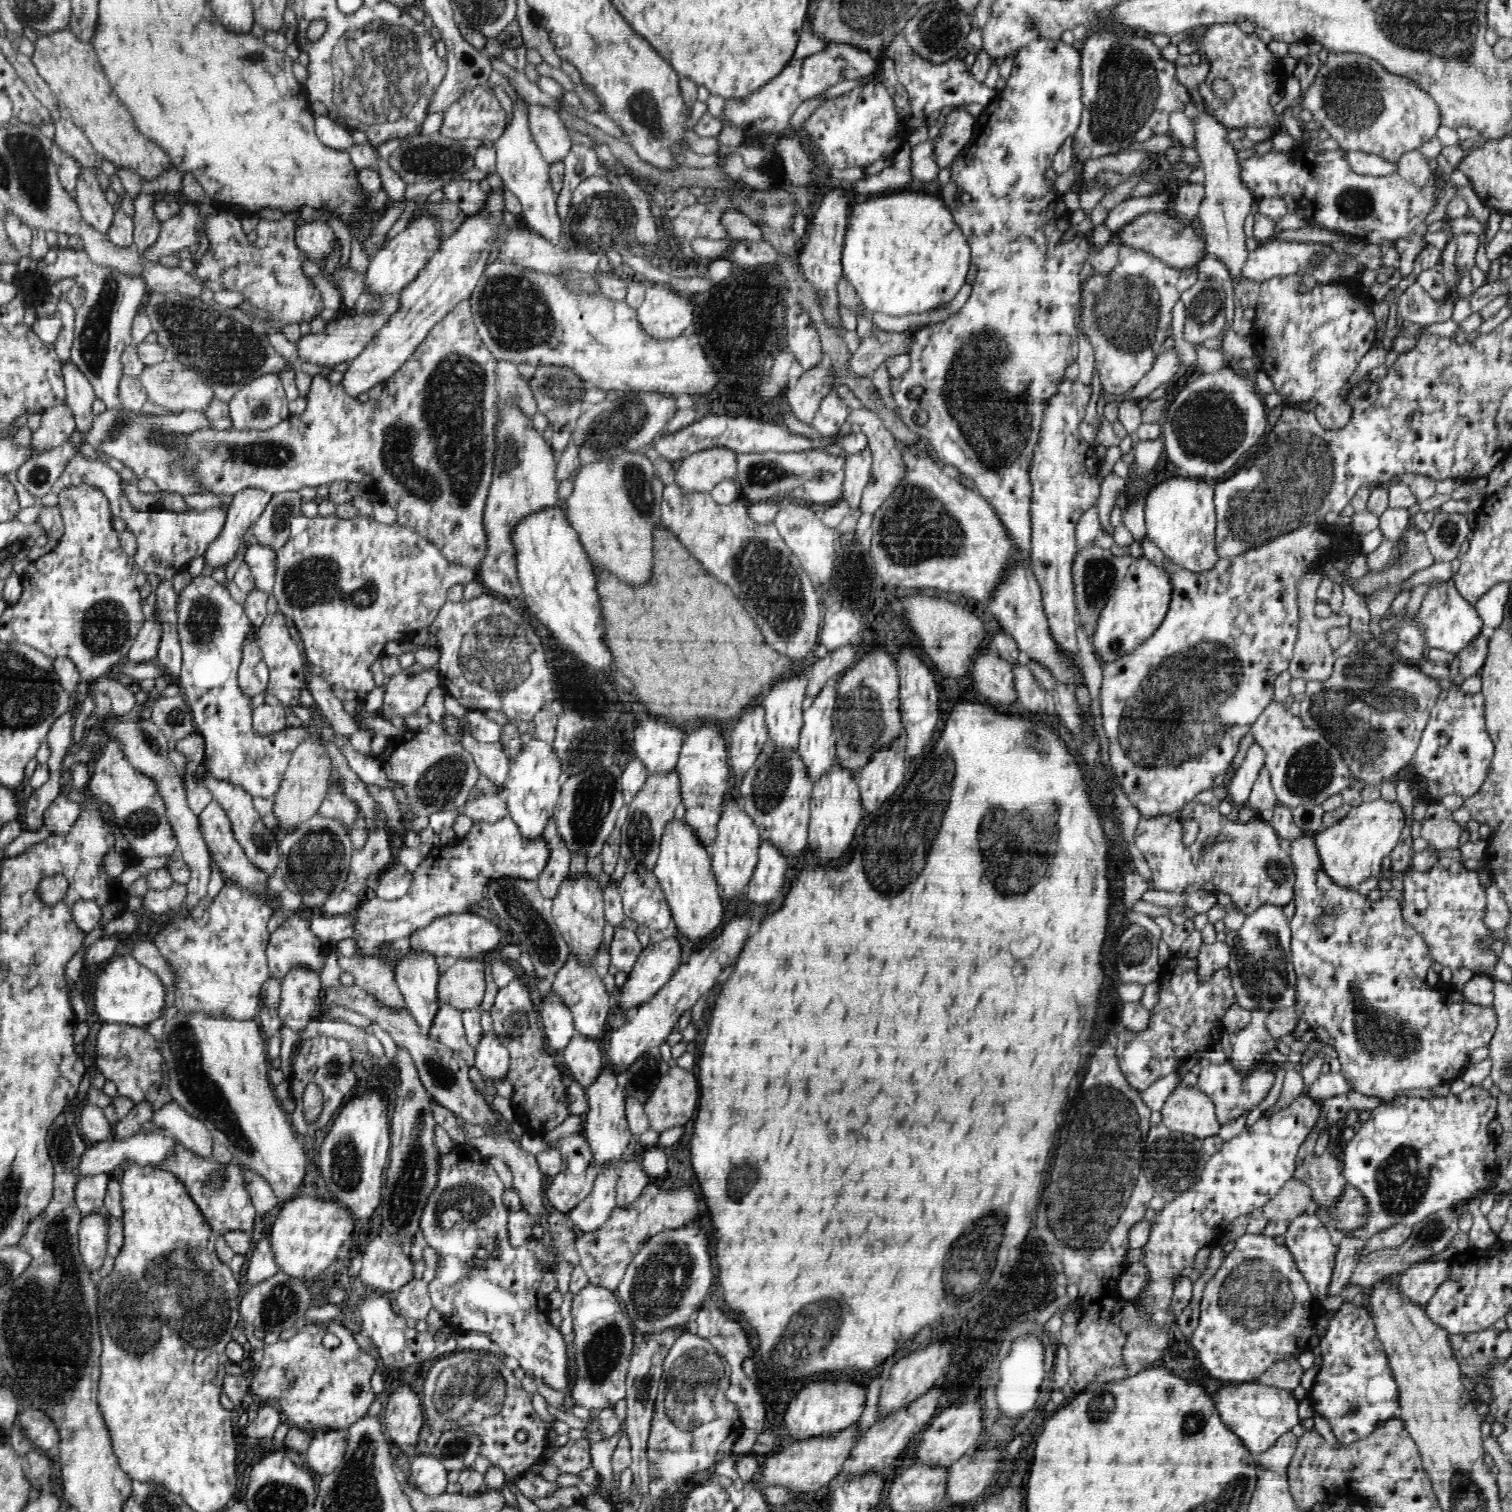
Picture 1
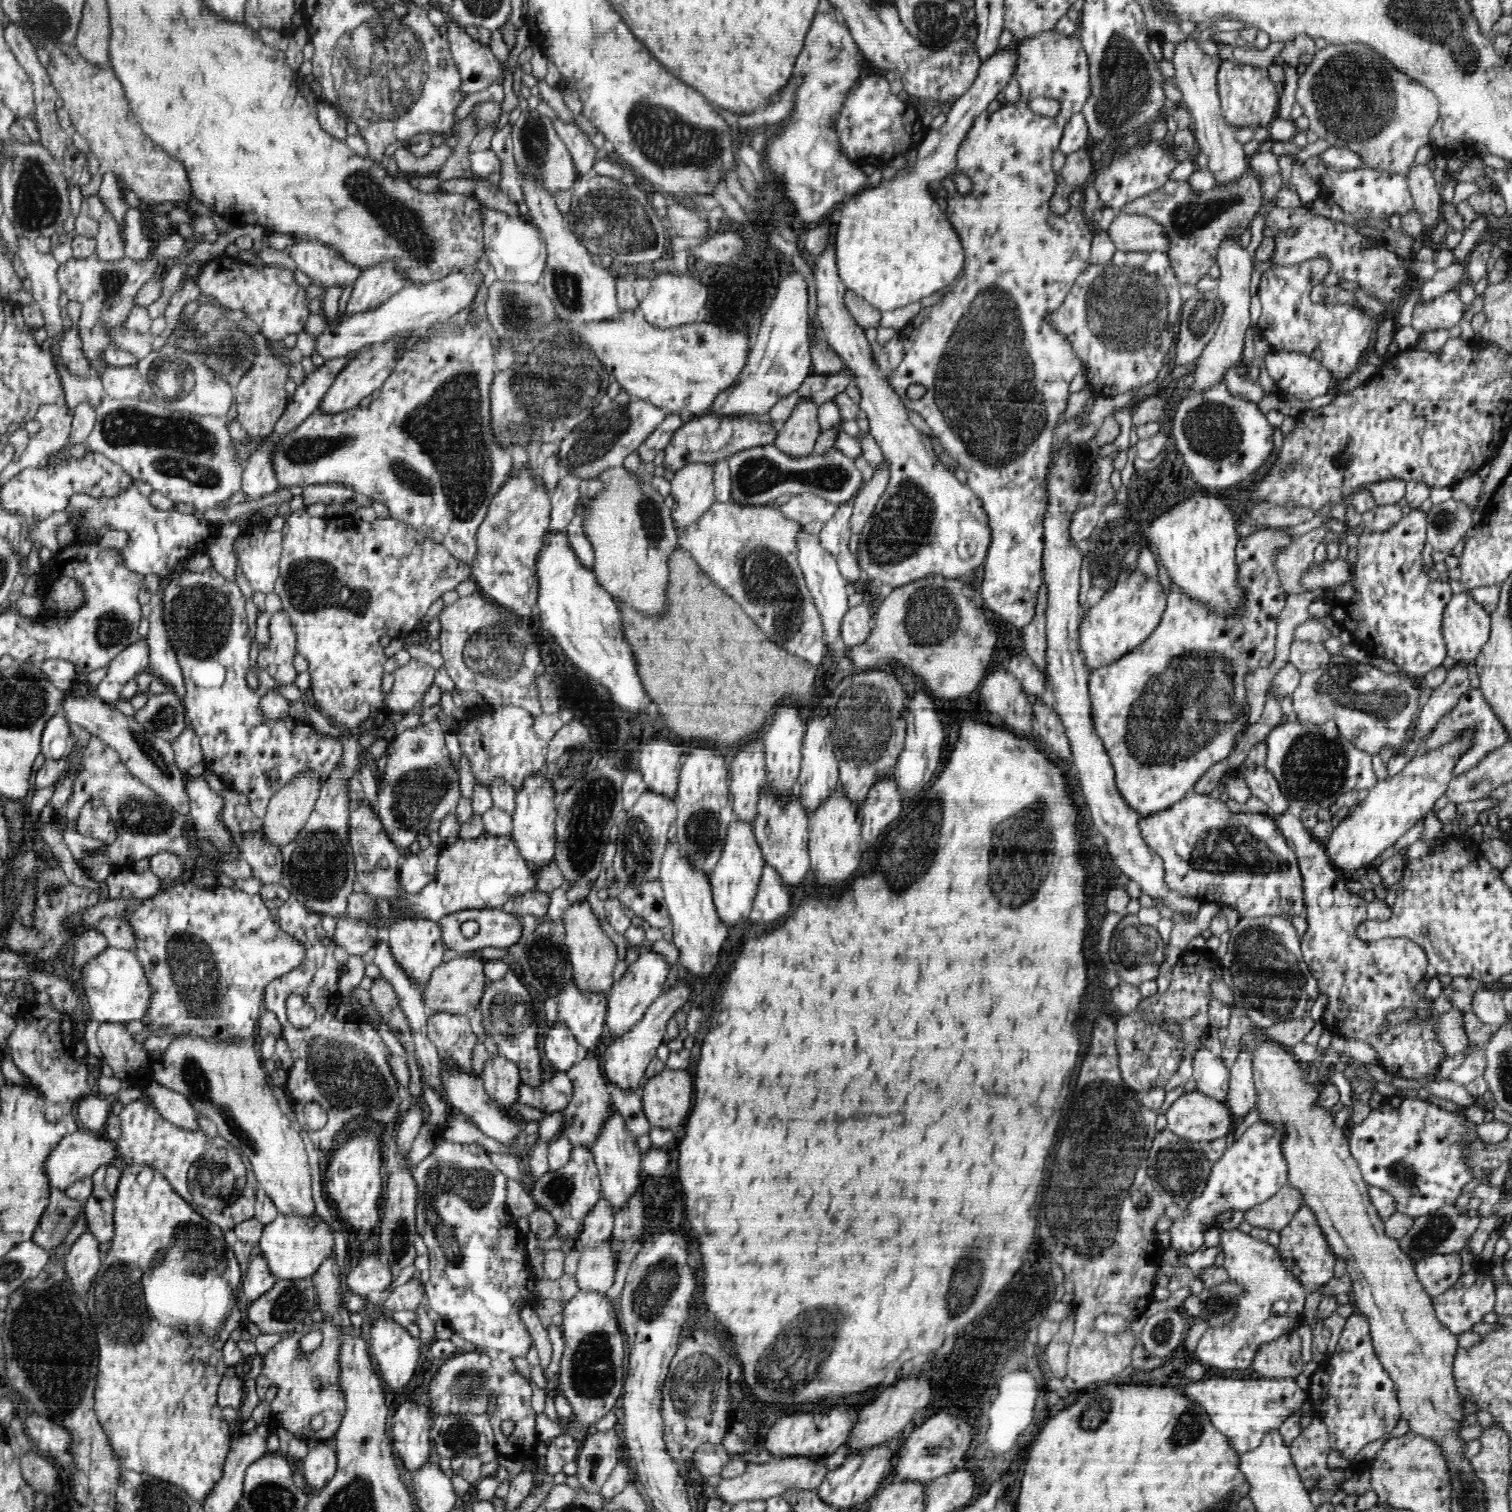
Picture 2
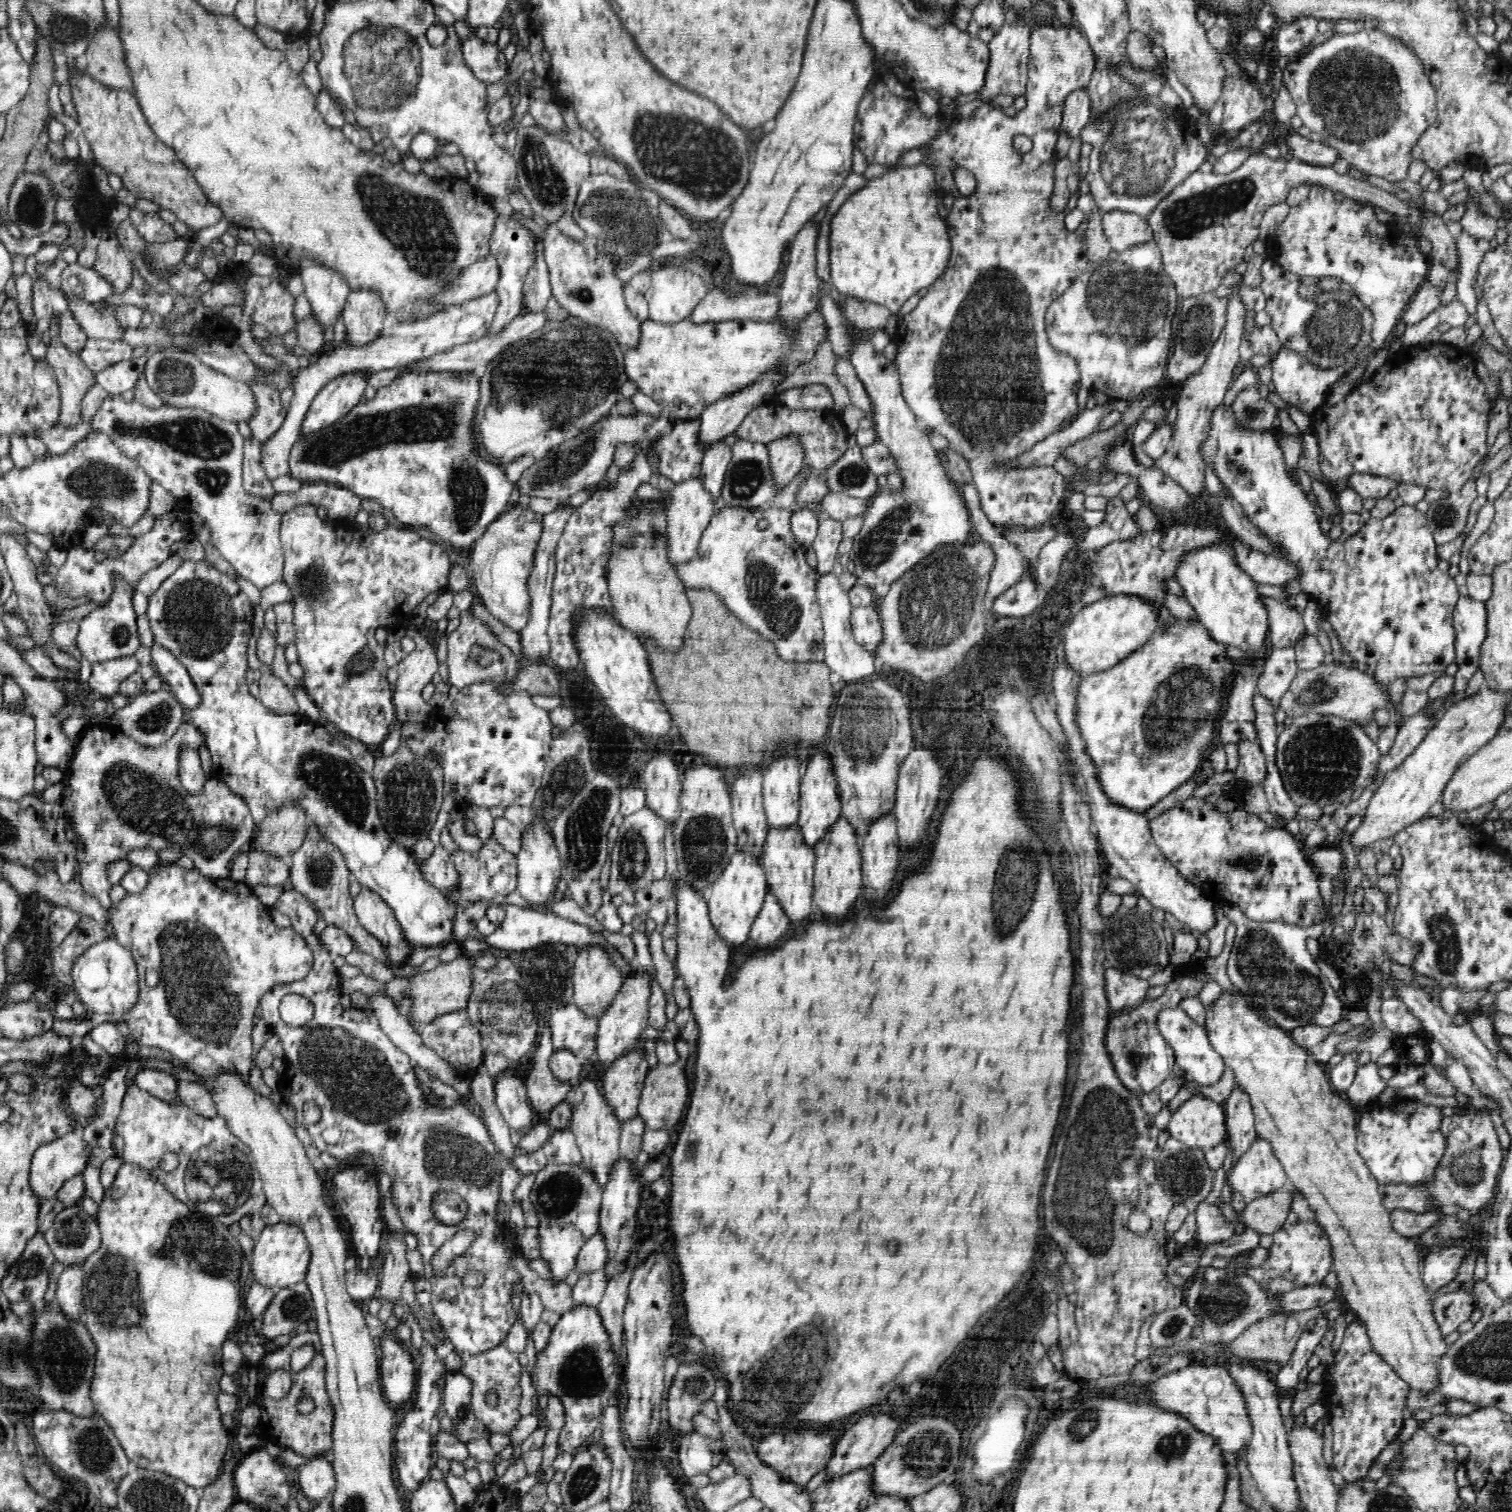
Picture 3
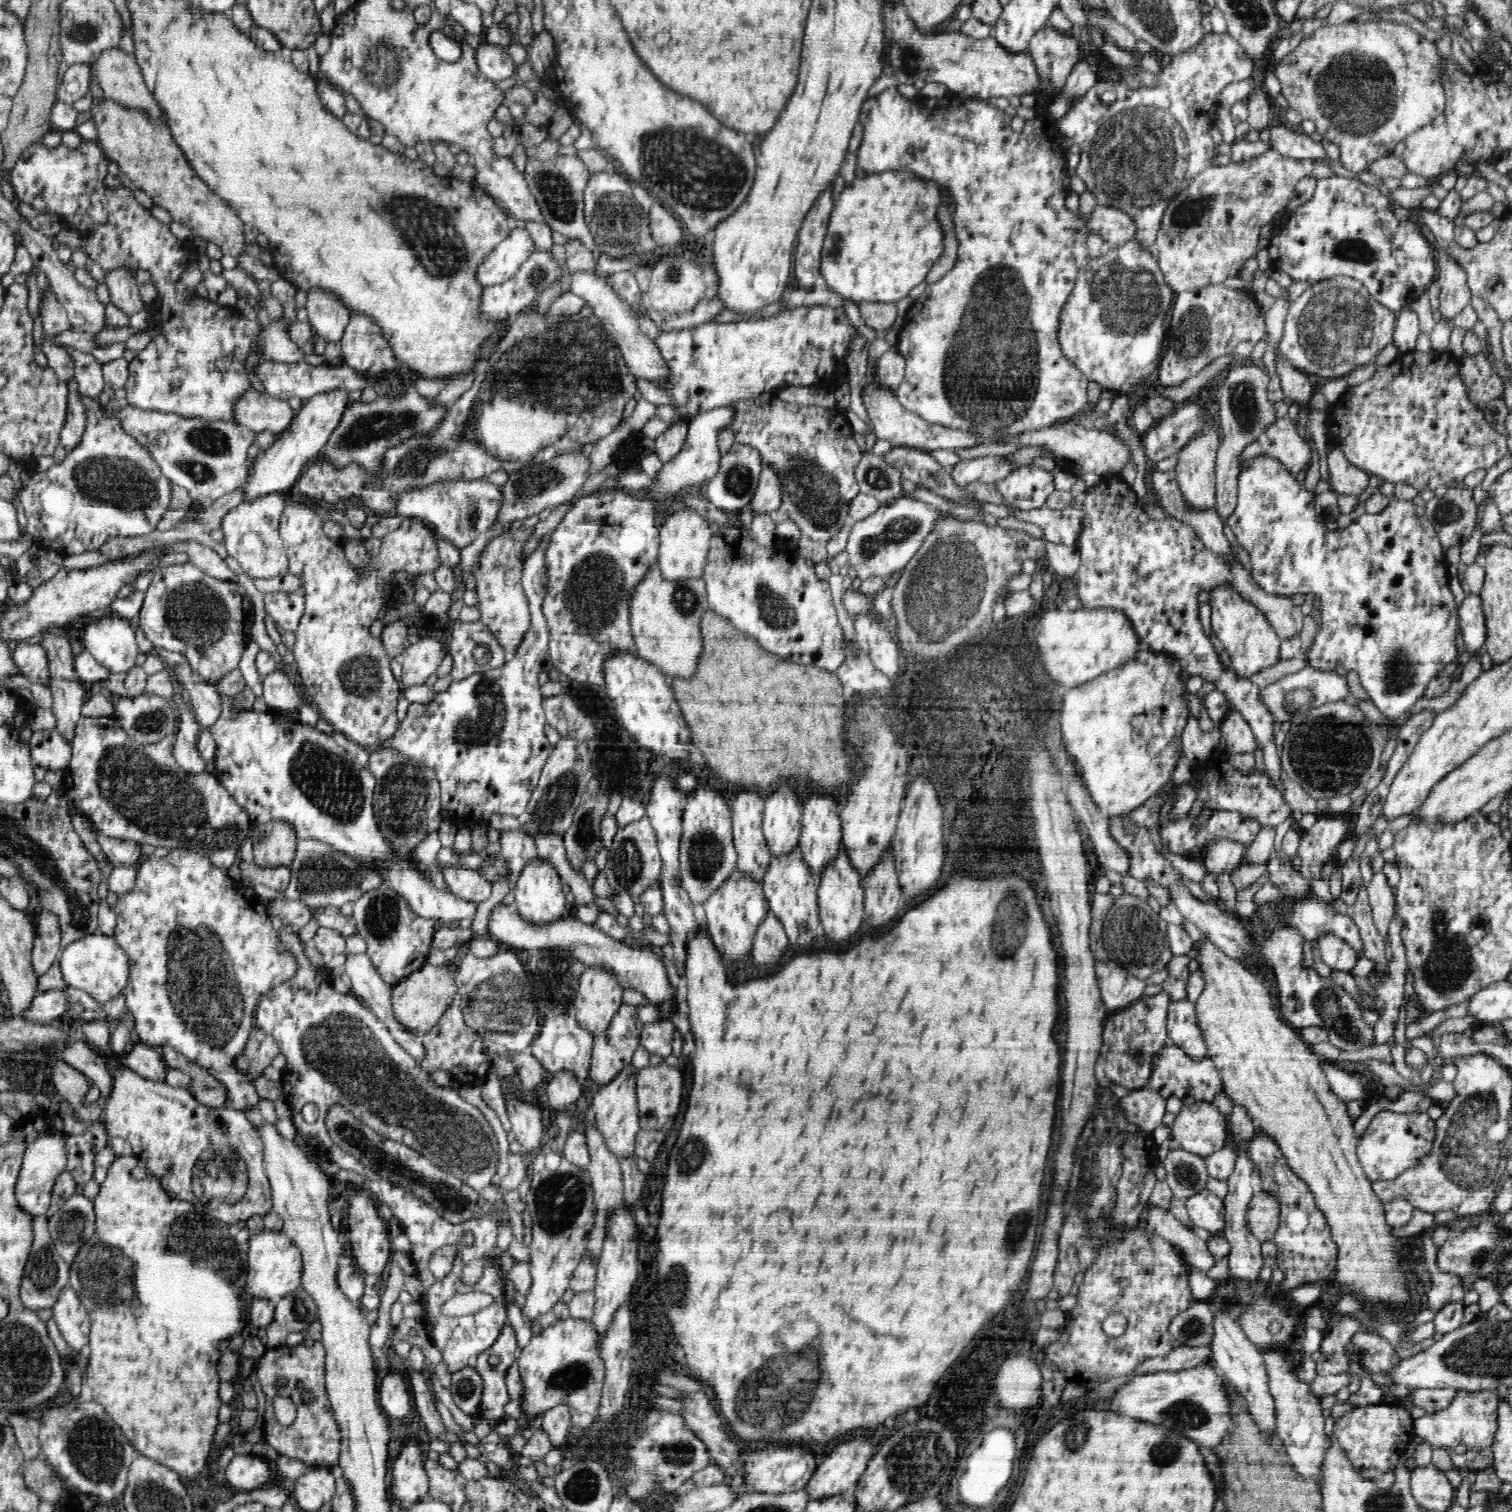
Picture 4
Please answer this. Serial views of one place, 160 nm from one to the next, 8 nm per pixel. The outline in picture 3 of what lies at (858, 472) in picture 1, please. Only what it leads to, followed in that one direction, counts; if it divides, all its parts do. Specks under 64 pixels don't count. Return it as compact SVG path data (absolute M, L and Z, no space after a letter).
M822 521L818 526L817 536L810 548L811 558L816 573L830 574L837 561L838 547L844 538L843 521Z

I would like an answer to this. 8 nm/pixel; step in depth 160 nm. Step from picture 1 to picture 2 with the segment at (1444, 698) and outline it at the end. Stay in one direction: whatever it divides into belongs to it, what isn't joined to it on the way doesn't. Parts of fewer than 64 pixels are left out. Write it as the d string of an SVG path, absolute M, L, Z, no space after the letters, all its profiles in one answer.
M1471 687L1467 692L1461 695L1460 700L1450 709L1450 712L1444 713L1436 721L1433 729L1423 738L1421 745L1417 748L1416 754L1424 753L1426 749L1443 745L1448 739L1461 733L1468 727L1474 727L1476 738L1474 738L1472 748L1468 748L1468 752L1456 763L1453 776L1465 772L1466 769L1472 768L1486 753L1492 752L1493 749L1500 748L1507 740L1507 727L1503 724L1503 721L1499 719L1498 713L1492 710L1491 705L1487 703L1480 689Z

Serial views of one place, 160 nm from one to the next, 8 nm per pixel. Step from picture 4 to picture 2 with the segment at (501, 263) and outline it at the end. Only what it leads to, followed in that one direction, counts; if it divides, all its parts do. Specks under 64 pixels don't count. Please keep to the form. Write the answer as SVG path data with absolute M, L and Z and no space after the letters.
M473 267L468 272L460 269L458 272L428 284L415 284L402 288L400 292L396 292L386 303L376 307L374 311L344 315L329 322L324 332L315 340L315 350L325 360L334 360L334 358L342 358L352 352L364 350L370 345L392 340L393 336L398 333L416 329L426 331L436 323L447 321L459 310L469 308L482 281L483 277L480 271L477 267Z

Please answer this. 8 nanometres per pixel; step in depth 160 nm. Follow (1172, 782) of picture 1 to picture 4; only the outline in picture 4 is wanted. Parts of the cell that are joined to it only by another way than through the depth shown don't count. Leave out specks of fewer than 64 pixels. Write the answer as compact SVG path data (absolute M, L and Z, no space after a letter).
M1140 648L1135 654L1135 658L1128 660L1128 663L1118 670L1108 671L1095 680L1069 689L1062 698L1060 720L1062 720L1062 736L1064 736L1064 746L1066 746L1064 752L1071 758L1071 762L1074 762L1074 768L1078 772L1078 778L1082 780L1085 792L1092 799L1092 802L1096 803L1102 814L1117 817L1124 813L1130 813L1135 808L1142 806L1149 798L1159 794L1166 783L1172 780L1172 772L1178 766L1178 760L1180 760L1180 754L1182 754L1182 732L1184 732L1184 726L1186 726L1188 716L1190 716L1188 701L1186 700L1187 684L1180 677L1180 672L1174 672L1172 666L1174 666L1172 660L1156 655L1156 652L1148 652Z

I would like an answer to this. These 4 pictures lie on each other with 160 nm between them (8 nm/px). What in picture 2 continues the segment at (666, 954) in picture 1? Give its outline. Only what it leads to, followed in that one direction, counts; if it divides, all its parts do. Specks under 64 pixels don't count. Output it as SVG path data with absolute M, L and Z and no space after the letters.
M652 950L640 952L638 959L628 966L624 976L612 983L611 990L607 994L606 1024L612 1034L623 1038L632 1030L632 1027L636 1027L640 1020L643 1020L647 1008L663 991L669 972L670 966L662 954Z

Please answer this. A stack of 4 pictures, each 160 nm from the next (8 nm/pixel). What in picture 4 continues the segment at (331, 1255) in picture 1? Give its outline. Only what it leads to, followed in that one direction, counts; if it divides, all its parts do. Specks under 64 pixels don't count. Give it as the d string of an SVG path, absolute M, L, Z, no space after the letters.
M264 1229L260 1234L250 1235L245 1256L246 1278L241 1288L244 1296L251 1294L251 1299L270 1299L278 1302L284 1295L301 1286L302 1259L300 1248L283 1231Z

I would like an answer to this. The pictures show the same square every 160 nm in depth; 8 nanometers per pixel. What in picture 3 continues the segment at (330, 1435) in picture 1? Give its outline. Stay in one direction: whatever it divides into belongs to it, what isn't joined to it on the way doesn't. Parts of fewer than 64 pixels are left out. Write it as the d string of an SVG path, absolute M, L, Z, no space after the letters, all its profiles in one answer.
M329 1455L310 1458L298 1470L300 1488L312 1506L332 1498L335 1472Z

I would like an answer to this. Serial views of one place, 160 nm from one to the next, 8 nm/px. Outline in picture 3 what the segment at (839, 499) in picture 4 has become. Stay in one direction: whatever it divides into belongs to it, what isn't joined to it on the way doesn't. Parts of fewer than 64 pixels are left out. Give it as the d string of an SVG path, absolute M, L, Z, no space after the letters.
M779 400L769 401L757 405L749 410L748 416L740 423L735 430L738 440L760 442L770 445L772 442L784 440L788 436L793 436L801 446L801 452L806 450L806 464L812 468L810 476L802 482L802 488L796 496L798 504L812 504L824 498L829 492L823 474L825 470L833 465L848 450L846 444L846 428L842 422L842 414L833 409L790 409Z

